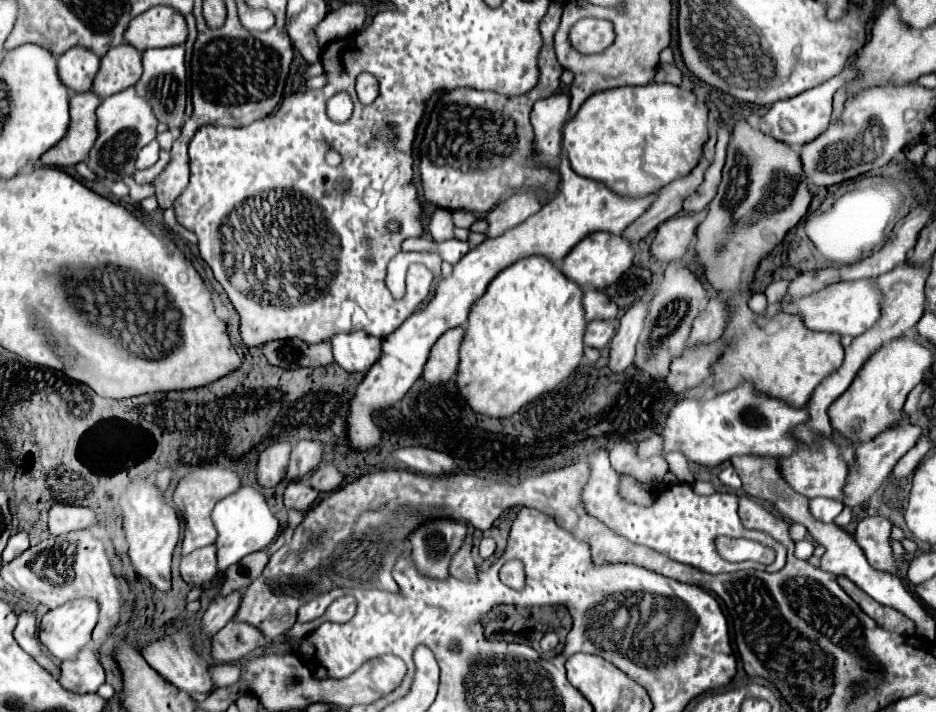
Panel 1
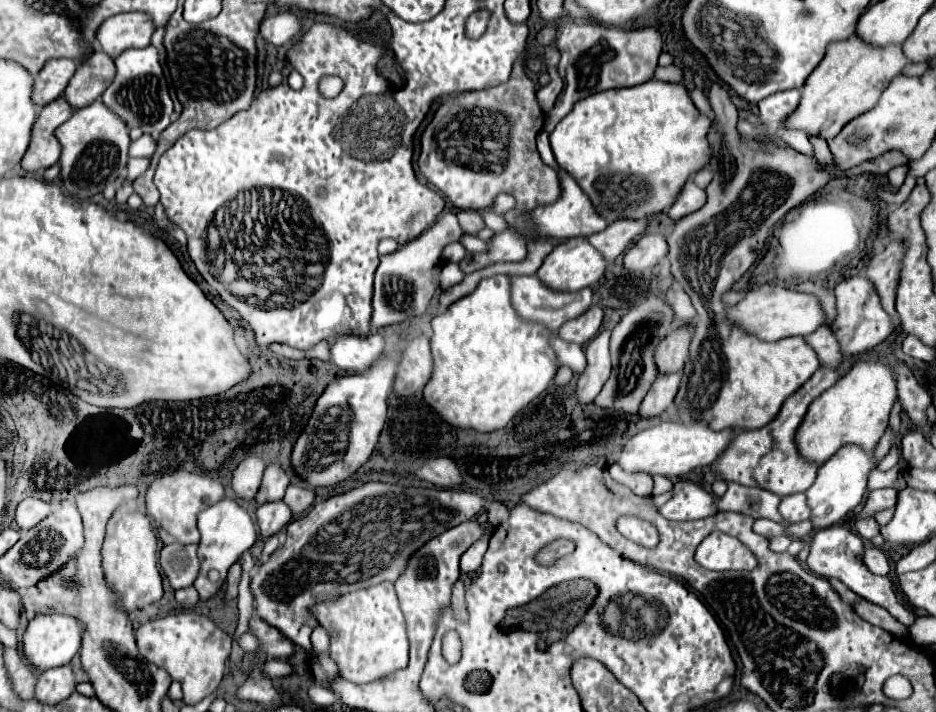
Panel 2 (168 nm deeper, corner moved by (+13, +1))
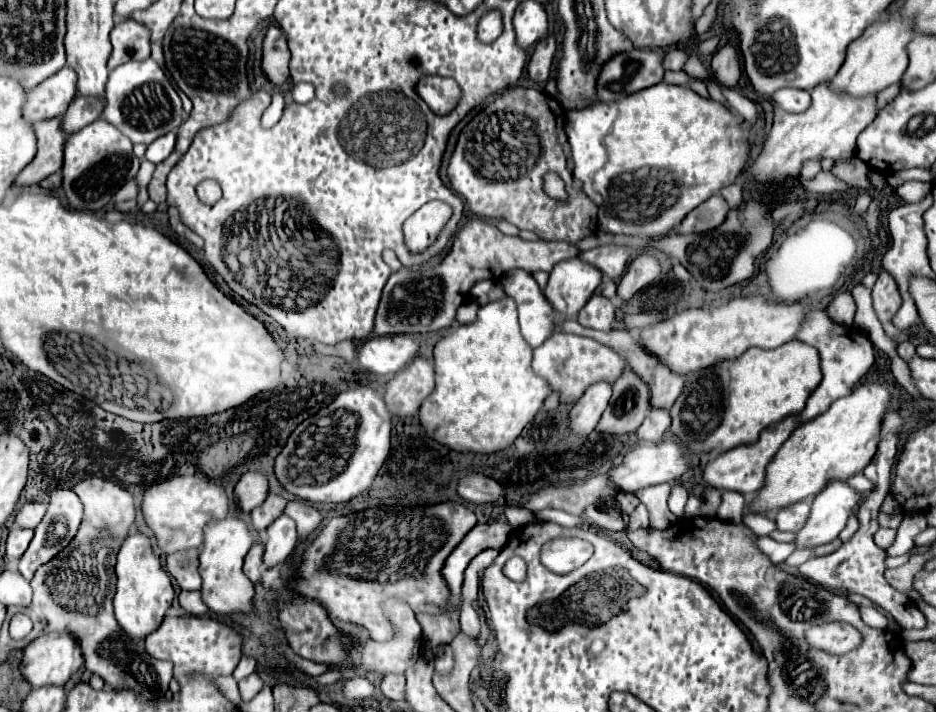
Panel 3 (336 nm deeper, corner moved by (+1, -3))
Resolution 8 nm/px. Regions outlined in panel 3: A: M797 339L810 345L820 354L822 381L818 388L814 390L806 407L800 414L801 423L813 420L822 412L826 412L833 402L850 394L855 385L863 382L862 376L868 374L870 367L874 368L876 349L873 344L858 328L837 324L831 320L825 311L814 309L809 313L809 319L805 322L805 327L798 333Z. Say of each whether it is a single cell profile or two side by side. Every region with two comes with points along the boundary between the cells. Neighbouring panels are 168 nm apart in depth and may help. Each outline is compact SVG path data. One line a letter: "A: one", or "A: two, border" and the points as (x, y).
A: one

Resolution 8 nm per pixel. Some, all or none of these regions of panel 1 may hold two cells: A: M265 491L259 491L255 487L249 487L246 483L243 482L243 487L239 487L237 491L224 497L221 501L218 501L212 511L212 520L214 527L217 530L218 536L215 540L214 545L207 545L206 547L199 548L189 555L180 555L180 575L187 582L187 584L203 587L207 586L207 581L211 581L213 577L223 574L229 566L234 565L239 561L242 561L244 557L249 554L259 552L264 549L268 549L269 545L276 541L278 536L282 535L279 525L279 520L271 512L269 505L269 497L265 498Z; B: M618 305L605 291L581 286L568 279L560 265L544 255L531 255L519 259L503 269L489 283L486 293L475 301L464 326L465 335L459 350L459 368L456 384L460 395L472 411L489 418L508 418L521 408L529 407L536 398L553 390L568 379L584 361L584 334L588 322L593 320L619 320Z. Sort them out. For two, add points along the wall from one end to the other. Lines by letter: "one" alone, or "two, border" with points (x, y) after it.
A: two, border (214, 543), (216, 547), (217, 570), (220, 573)
B: two, border (585, 289), (581, 302), (584, 317), (588, 321)

